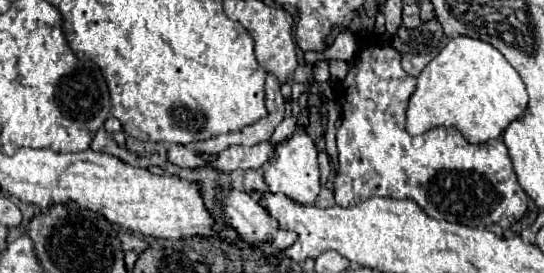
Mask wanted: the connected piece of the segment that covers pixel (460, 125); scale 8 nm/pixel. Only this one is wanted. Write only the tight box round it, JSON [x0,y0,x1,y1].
[406,36,528,144]

